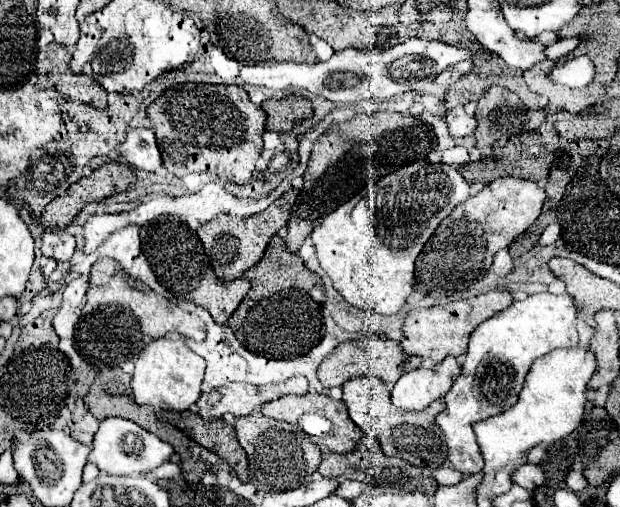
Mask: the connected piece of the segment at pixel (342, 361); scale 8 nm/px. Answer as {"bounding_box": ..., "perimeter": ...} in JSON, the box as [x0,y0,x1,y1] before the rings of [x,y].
{"bounding_box":[318,335,422,389],"perimeter":[[[372,335],[372,337],[364,337],[360,341],[346,341],[346,343],[340,343],[320,365],[318,369],[318,379],[320,383],[330,389],[330,387],[336,387],[336,385],[342,385],[354,377],[378,377],[382,379],[384,383],[396,383],[400,375],[404,375],[406,371],[412,371],[416,367],[422,365],[422,357],[416,357],[416,355],[408,355],[402,351],[402,347],[384,337],[384,335]]]}

